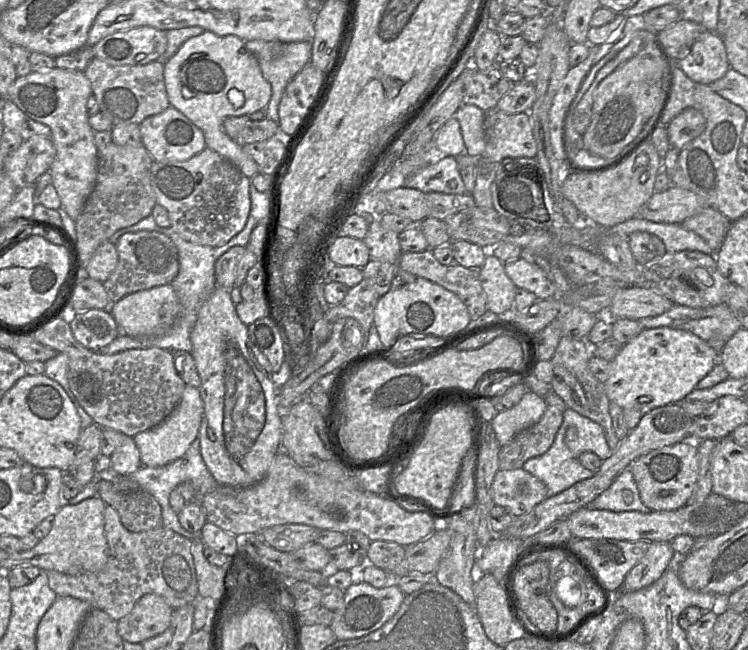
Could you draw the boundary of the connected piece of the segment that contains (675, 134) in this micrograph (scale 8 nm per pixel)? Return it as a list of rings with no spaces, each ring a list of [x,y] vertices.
[[[687,108],[677,115],[667,126],[670,146],[681,151],[698,137],[706,127],[704,115],[695,108]]]

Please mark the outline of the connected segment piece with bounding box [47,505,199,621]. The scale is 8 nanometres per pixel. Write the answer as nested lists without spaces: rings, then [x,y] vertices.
[[[106,505],[104,511],[104,530],[108,549],[107,562],[101,569],[75,575],[47,571],[49,586],[58,596],[83,600],[91,608],[103,610],[116,621],[129,614],[136,602],[146,594],[162,596],[173,609],[195,603],[199,598],[192,540],[164,526],[145,532],[131,532],[123,526],[119,513],[110,505]]]

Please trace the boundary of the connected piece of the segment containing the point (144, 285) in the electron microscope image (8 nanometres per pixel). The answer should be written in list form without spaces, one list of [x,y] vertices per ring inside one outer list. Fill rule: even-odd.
[[[156,231],[126,233],[116,244],[118,264],[103,283],[111,303],[124,296],[152,287],[170,284],[179,272],[179,254],[174,242]]]

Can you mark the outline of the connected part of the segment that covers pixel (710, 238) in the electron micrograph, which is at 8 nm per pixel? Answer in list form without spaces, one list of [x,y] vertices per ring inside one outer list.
[[[705,207],[686,219],[681,225],[700,237],[710,246],[714,255],[721,247],[732,221],[713,207]]]

